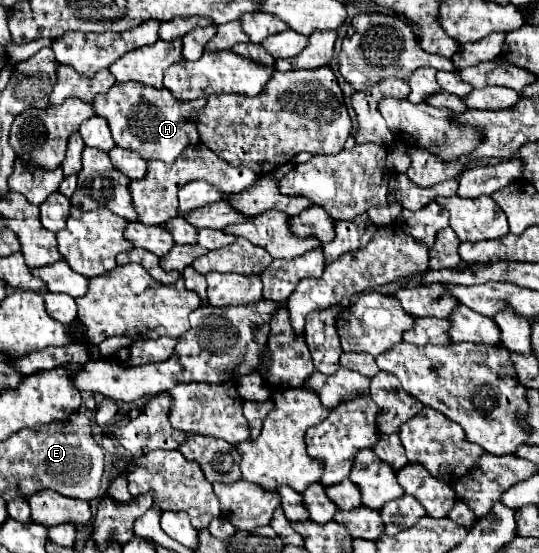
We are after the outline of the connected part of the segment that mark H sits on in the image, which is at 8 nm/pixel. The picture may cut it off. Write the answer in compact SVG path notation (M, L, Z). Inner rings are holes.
M118 82L106 94L98 94L94 98L92 108L94 108L94 112L98 116L102 116L102 118L108 120L110 130L112 130L112 138L114 138L116 146L126 148L126 150L134 150L134 152L138 152L148 162L150 160L160 160L160 162L172 164L188 146L200 142L200 134L198 134L196 122L190 120L190 116L194 112L200 112L200 110L206 108L206 98L198 98L196 102L180 102L166 88L144 86L140 82Z

